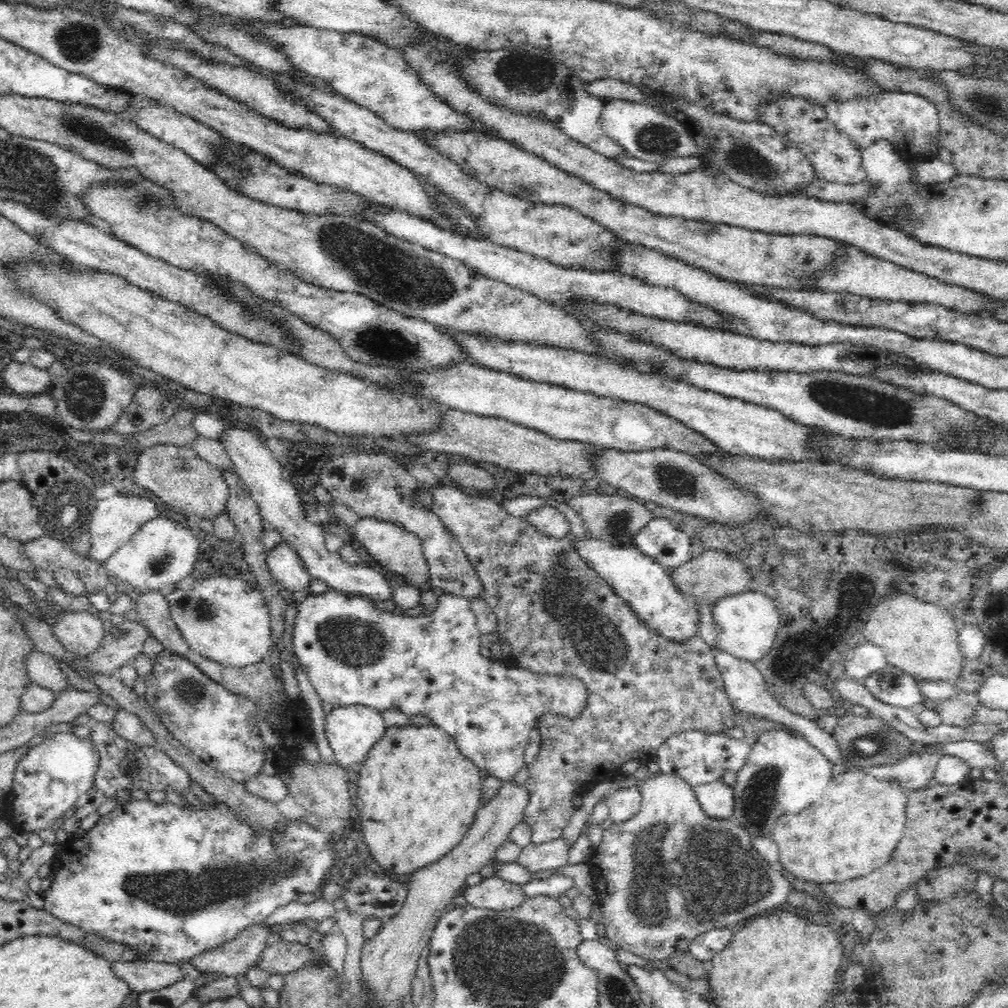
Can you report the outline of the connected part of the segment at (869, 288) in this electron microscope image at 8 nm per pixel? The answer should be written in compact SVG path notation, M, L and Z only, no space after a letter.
M837 241L836 243L838 243L838 252L834 254L834 260L830 264L826 264L826 268L803 273L798 278L802 287L821 293L838 292L871 299L934 304L964 315L996 316L998 311L1006 307L1006 300L997 300L996 297L986 296L984 292L978 292L977 289L964 288L958 284L946 284L945 281L928 276L926 273L914 272L900 264L882 260L881 257L874 256L866 252L865 249L848 244L846 241Z

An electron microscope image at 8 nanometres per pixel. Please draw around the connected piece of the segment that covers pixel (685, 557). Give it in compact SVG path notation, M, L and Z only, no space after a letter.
M654 517L635 536L635 542L640 551L666 568L690 560L690 538L667 518Z

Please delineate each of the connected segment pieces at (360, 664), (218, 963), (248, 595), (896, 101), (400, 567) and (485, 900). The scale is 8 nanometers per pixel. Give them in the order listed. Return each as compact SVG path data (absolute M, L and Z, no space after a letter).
M328 589L326 592L316 595L308 595L305 600L299 602L298 612L295 623L293 625L293 652L301 665L302 670L307 674L311 684L320 695L324 702L330 702L333 708L362 706L368 707L382 712L383 710L396 709L404 712L408 718L410 716L418 716L424 714L430 724L434 727L442 729L454 742L458 745L461 753L470 759L480 770L486 770L488 776L495 776L505 781L512 781L516 772L524 766L524 752L528 742L530 742L530 734L534 728L538 728L540 718L548 712L552 714L560 714L566 718L576 719L578 715L582 715L587 709L589 703L589 688L584 680L578 676L572 676L569 673L563 673L562 676L557 673L540 673L530 672L526 668L510 668L510 676L506 676L506 670L502 670L502 664L494 664L490 660L486 660L480 650L481 633L476 627L476 616L470 608L470 601L458 595L438 594L438 604L436 610L428 616L401 616L392 613L392 607L378 603L372 597L365 596L364 593L338 592L333 589Z
M266 924L250 925L228 943L195 956L189 963L200 973L214 971L225 977L246 975L251 965L254 965L266 948L268 936L270 936L270 928Z
M216 576L196 580L190 590L175 589L166 597L174 622L196 653L240 668L267 660L272 645L271 616L258 585L252 586L234 577Z
M892 90L867 99L860 97L845 101L832 99L825 104L824 109L827 120L834 128L850 137L852 143L858 145L862 151L878 141L886 141L890 146L900 149L904 161L919 160L921 163L936 156L940 148L937 105L919 94Z
M362 517L360 522L356 523L354 537L357 537L364 544L374 560L378 560L386 570L392 570L398 576L402 576L406 584L414 585L418 589L430 584L430 567L423 553L421 540L404 527L381 521L378 518Z
M497 876L482 879L480 883L468 886L463 896L467 905L494 911L520 908L528 900L527 893L522 886Z

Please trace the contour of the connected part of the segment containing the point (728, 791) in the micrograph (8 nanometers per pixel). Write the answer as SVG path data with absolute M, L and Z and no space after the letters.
M722 780L698 785L695 790L703 811L715 820L724 820L734 814L734 792L732 786Z

